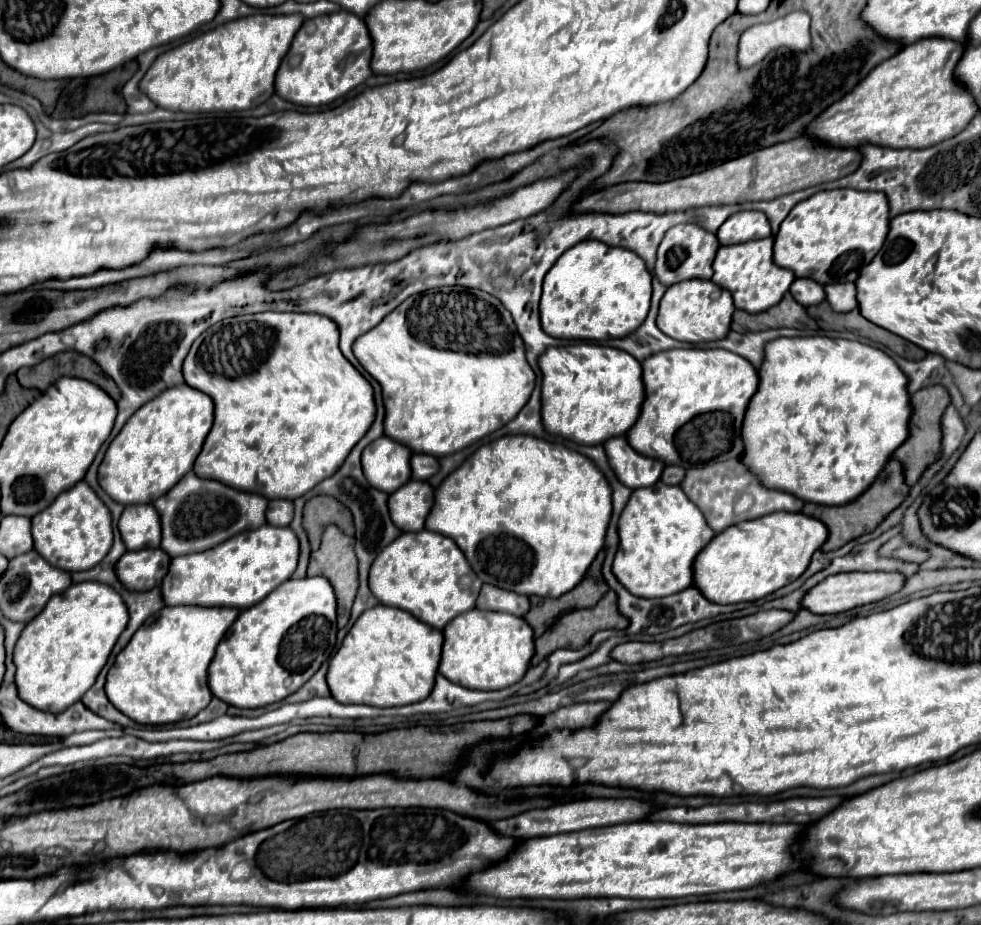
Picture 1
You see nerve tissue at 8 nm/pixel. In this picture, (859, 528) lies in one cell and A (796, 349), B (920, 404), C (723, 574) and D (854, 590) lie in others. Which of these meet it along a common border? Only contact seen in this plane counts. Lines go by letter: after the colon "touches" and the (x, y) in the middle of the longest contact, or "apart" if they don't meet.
A: touches (855, 496)
B: touches (902, 470)
C: touches (823, 523)
D: apart

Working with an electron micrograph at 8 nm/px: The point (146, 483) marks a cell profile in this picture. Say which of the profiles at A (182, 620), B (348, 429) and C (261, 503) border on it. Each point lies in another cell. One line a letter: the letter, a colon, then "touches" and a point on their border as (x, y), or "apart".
A: apart
B: touches (212, 419)
C: touches (172, 487)

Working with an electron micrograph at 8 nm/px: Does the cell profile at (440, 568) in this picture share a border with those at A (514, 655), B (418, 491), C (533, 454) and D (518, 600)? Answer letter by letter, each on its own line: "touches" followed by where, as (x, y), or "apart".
A: touches (458, 615)
B: touches (413, 531)
C: touches (459, 549)
D: touches (478, 594)

